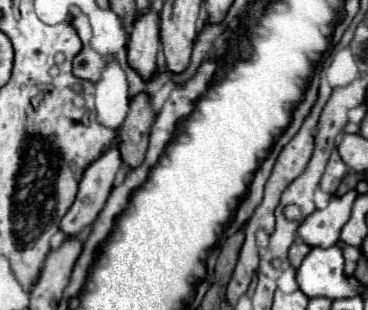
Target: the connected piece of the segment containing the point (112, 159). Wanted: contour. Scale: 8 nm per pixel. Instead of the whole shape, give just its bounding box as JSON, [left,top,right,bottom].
[60,139,122,237]

